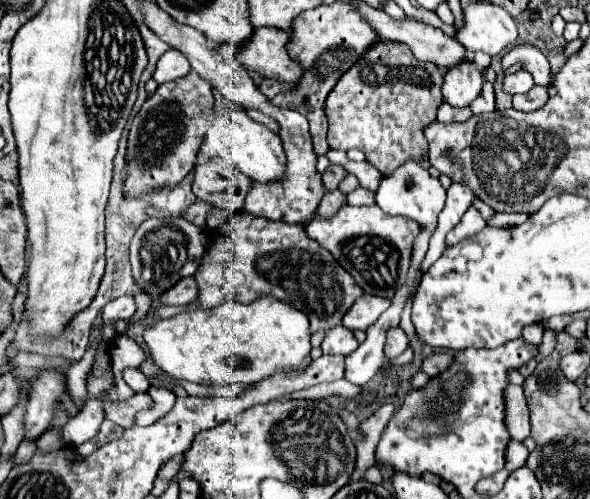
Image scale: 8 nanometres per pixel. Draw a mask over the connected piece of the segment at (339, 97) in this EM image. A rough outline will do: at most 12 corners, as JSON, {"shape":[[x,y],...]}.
{"shape":[[378,40],[328,94],[328,144],[382,176],[428,152],[442,72]]}

